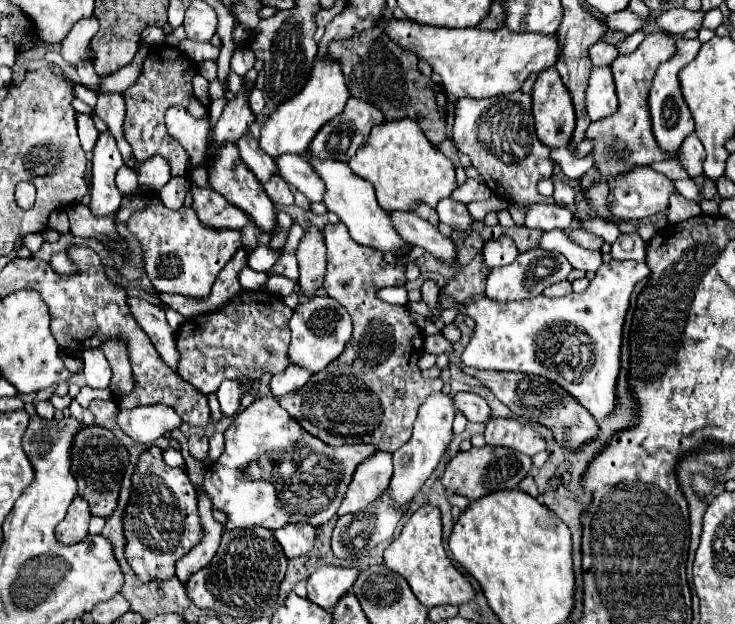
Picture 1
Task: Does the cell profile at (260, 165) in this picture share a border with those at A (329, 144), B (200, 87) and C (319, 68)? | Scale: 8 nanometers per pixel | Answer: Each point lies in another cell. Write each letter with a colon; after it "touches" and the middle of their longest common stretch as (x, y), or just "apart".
A: apart
B: apart
C: touches (264, 151)

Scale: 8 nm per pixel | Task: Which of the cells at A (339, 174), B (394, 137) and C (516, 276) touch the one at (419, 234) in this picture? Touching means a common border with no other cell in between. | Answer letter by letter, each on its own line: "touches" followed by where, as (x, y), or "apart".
A: touches (396, 231)
B: touches (400, 210)
C: apart

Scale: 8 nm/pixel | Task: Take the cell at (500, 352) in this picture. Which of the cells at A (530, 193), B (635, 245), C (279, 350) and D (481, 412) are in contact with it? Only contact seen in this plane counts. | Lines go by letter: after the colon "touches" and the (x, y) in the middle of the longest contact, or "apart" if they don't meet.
A: apart
B: touches (628, 259)
C: apart
D: apart

